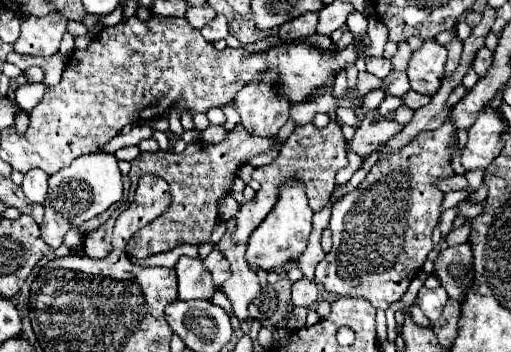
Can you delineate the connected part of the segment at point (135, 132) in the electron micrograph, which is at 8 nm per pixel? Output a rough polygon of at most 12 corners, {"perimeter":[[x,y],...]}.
{"perimeter":[[149,121],[133,125],[131,133],[113,137],[101,153],[113,153],[123,145],[137,145],[153,133]]}

